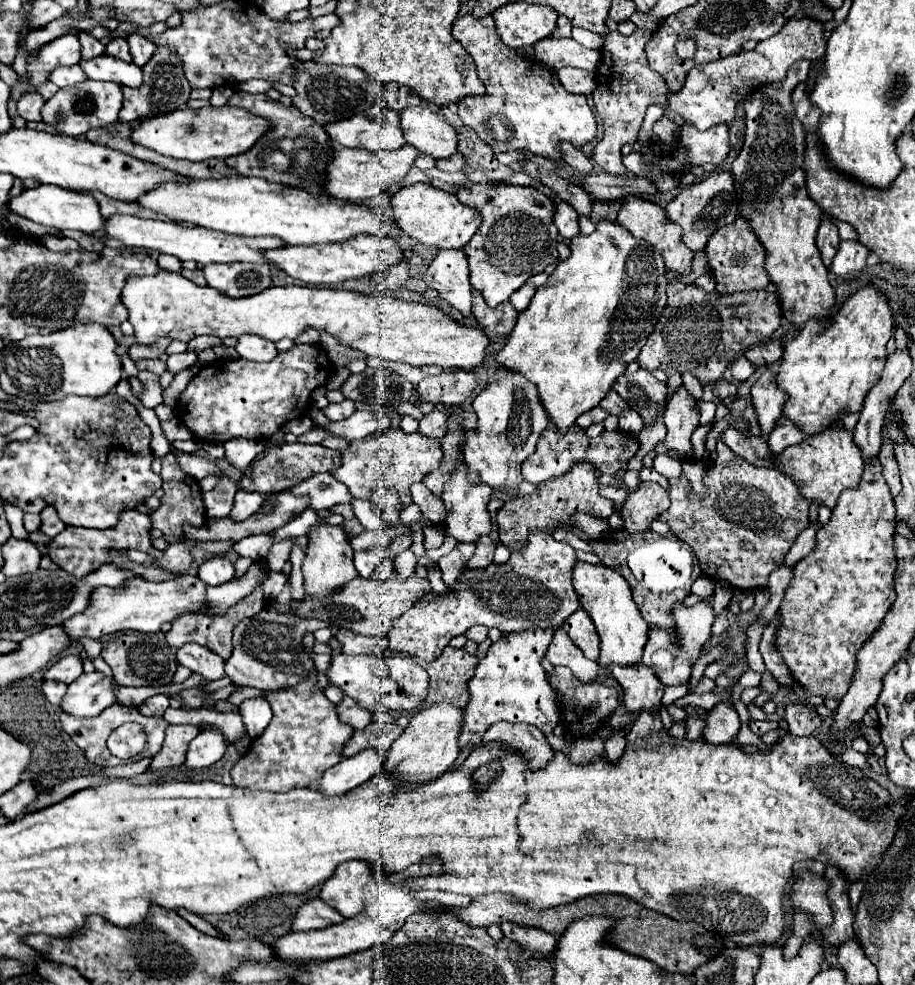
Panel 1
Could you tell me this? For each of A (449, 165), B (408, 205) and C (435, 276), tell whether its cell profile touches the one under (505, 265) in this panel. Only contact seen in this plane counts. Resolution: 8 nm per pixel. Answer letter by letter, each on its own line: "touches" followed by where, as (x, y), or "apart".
A: touches (448, 171)
B: touches (476, 212)
C: touches (468, 270)

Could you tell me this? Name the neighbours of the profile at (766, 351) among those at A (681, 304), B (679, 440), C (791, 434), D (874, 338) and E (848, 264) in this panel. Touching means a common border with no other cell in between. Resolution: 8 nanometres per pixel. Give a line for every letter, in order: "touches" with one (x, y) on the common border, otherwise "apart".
A: touches (757, 344)
B: apart
C: apart
D: touches (782, 354)
E: apart

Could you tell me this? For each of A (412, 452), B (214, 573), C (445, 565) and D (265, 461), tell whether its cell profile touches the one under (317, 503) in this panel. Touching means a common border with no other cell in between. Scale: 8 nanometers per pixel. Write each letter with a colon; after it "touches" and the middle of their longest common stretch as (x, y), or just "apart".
A: touches (343, 483)
B: apart
C: apart
D: touches (310, 476)

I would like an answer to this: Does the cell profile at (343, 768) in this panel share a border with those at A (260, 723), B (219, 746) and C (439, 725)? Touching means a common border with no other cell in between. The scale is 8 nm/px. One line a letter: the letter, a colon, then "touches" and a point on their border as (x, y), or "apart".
A: apart
B: apart
C: touches (385, 761)

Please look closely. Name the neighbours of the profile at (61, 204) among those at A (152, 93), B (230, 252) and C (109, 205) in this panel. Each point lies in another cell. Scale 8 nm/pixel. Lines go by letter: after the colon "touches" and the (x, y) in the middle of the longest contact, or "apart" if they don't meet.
A: apart
B: touches (101, 225)
C: touches (98, 206)

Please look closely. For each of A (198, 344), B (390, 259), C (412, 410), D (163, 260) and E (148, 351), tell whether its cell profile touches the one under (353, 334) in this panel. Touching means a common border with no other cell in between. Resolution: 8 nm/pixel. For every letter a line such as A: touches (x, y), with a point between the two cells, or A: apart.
A: touches (205, 335)
B: touches (318, 286)
C: apart
D: touches (169, 270)
E: touches (155, 342)

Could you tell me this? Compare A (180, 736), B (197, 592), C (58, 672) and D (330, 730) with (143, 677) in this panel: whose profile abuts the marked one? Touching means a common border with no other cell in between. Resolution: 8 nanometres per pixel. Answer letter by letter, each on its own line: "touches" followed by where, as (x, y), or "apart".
A: apart
B: touches (137, 631)
C: apart
D: apart

